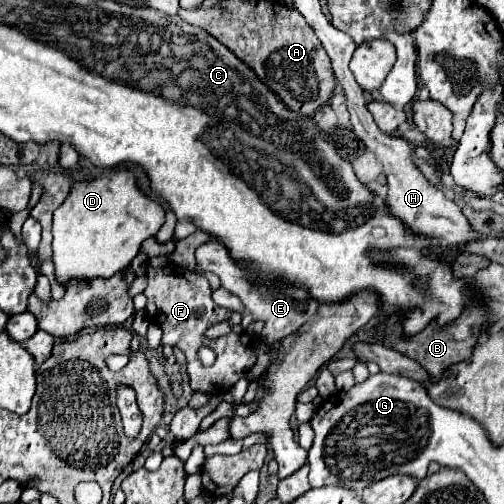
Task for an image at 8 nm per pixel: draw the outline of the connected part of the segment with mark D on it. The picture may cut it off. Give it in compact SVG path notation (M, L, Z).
M117 169L103 173L97 179L77 181L69 193L69 197L59 205L59 209L53 213L53 263L55 263L55 275L59 283L65 283L71 277L83 277L83 279L95 279L95 277L111 277L133 261L133 257L139 253L141 243L149 237L155 237L161 225L165 223L165 209L155 199L149 199L137 183L137 177L131 169Z

